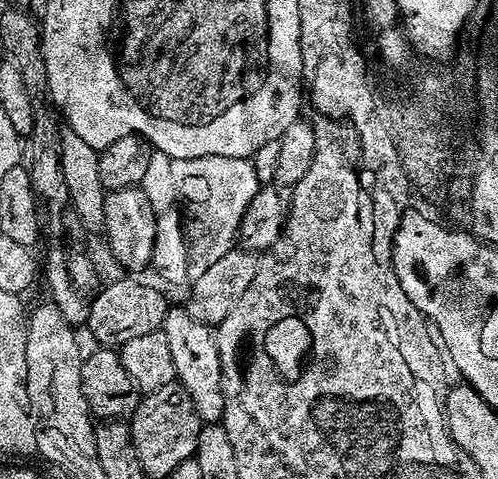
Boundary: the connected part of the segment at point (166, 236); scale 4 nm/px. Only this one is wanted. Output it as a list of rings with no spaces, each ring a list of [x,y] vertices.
[[[154,152],[140,188],[144,189],[147,199],[151,199],[157,224],[152,268],[157,268],[163,280],[188,287],[207,267],[234,248],[241,217],[251,199],[255,199],[259,182],[253,162],[247,157],[211,155],[199,159],[171,159]]]

